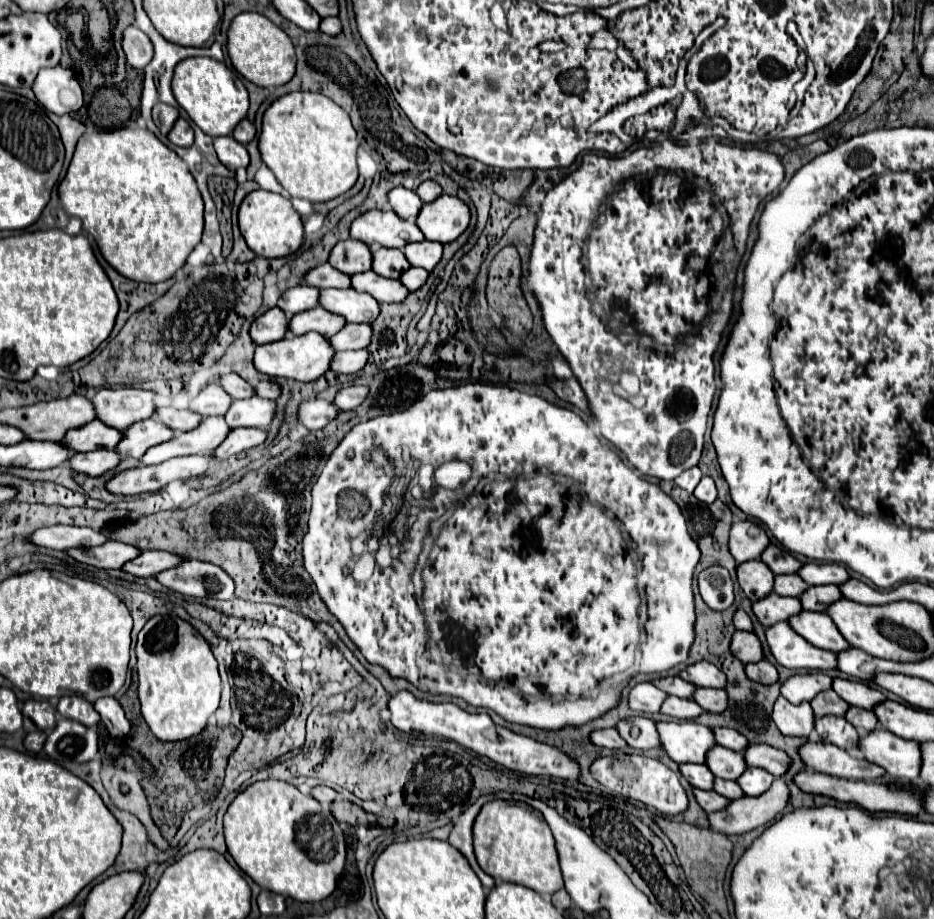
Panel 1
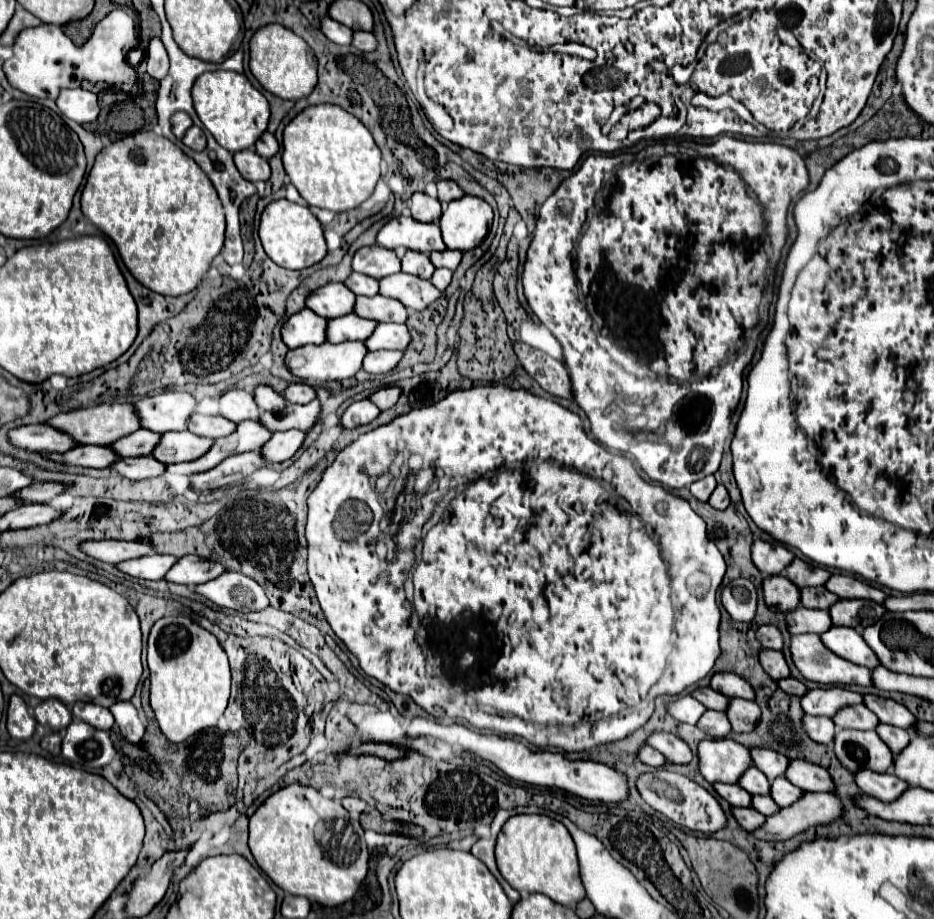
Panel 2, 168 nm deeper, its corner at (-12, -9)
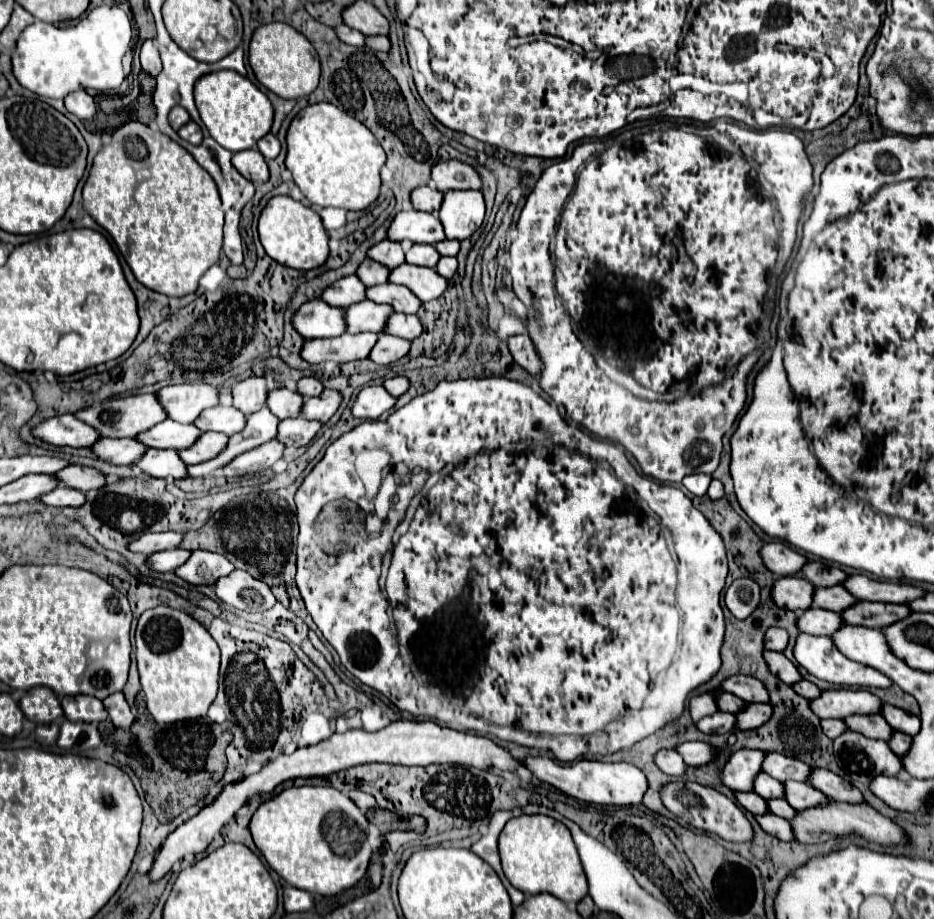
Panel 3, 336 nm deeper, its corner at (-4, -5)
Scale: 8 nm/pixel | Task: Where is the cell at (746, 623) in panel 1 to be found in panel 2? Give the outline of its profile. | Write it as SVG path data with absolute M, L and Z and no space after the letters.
M760 625L756 629L756 639L764 649L782 649L782 635L774 625Z

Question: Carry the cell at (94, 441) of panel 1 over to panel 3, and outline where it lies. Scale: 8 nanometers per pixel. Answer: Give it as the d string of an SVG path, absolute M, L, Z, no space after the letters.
M166 419L146 433L140 433L136 439L146 447L156 449L188 449L194 445L194 441L198 441L200 435L202 431L196 425L182 425L178 421Z

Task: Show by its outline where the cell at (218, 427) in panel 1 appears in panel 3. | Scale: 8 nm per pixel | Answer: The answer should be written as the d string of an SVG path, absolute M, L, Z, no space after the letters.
M262 407L260 411L248 415L248 423L246 423L246 429L232 435L226 449L206 461L206 463L200 463L200 465L190 465L188 467L188 473L190 477L206 477L206 475L212 475L214 471L226 467L234 457L266 443L266 441L272 441L276 439L276 433L278 433L278 425L280 425L280 419L274 417L274 413L270 413L268 407Z

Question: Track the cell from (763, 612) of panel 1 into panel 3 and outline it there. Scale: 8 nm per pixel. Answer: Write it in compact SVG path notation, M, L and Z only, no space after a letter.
M816 607L806 609L798 619L798 629L802 633L808 633L808 635L832 637L834 631L838 631L842 625L844 625L844 621L842 621L840 613L826 611L826 609L816 609Z

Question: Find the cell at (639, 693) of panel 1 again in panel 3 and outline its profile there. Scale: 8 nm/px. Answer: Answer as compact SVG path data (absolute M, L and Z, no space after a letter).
M708 691L704 695L690 699L690 715L694 721L700 721L702 717L712 715L716 711L718 711L718 705L716 705L716 693L714 691Z

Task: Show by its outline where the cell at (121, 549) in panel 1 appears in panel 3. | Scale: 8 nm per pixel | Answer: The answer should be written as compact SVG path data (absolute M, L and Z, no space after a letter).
M170 549L170 551L158 551L154 555L148 557L148 565L158 571L158 573L166 573L166 571L174 571L178 565L182 565L186 559L190 557L190 551L186 549Z

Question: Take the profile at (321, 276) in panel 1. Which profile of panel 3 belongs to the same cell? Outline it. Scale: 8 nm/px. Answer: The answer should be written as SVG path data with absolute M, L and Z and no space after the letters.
M364 259L356 271L356 275L360 277L360 281L366 285L366 287L372 287L372 285L380 285L380 283L386 283L388 277L390 277L390 269L378 261L370 261L370 259Z

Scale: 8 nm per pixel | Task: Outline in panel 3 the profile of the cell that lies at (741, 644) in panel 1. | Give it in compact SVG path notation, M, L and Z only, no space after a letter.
M766 651L766 663L770 667L770 671L782 679L786 685L794 685L802 679L800 671L796 669L796 665L784 657L784 653L778 653L778 651Z

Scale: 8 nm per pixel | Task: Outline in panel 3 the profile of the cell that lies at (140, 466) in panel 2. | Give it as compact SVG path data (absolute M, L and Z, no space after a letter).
M148 449L146 455L138 461L138 467L152 477L162 477L162 479L188 477L186 463L172 449Z

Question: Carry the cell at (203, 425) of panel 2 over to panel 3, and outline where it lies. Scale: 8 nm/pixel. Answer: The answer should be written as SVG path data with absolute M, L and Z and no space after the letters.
M212 407L212 409L206 409L196 421L194 425L202 431L220 431L220 433L226 433L226 435L234 435L238 431L244 429L246 425L246 415L240 413L238 409L234 407Z

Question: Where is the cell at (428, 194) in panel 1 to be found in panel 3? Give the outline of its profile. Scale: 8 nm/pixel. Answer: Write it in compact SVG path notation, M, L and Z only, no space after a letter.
M446 159L438 161L432 167L432 181L438 191L450 191L450 189L482 189L482 177L480 173L458 159Z

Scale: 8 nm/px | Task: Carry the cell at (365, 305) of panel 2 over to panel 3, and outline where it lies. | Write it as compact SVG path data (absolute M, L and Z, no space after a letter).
M394 283L370 287L366 289L366 297L376 303L392 305L394 311L398 313L418 313L418 309L422 307L422 301L418 301L418 297L410 293L410 289L406 289L404 285L394 285Z

